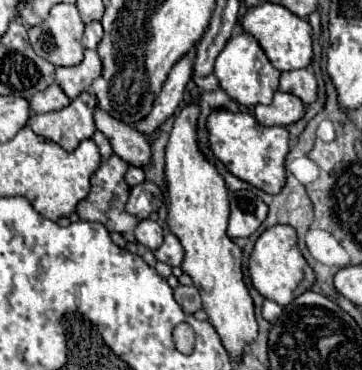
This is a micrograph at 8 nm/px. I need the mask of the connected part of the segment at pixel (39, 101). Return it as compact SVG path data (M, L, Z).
M54 83L44 91L38 91L32 99L30 99L30 111L32 113L50 113L50 111L58 111L62 107L66 107L70 103L70 99L62 93L60 85Z

